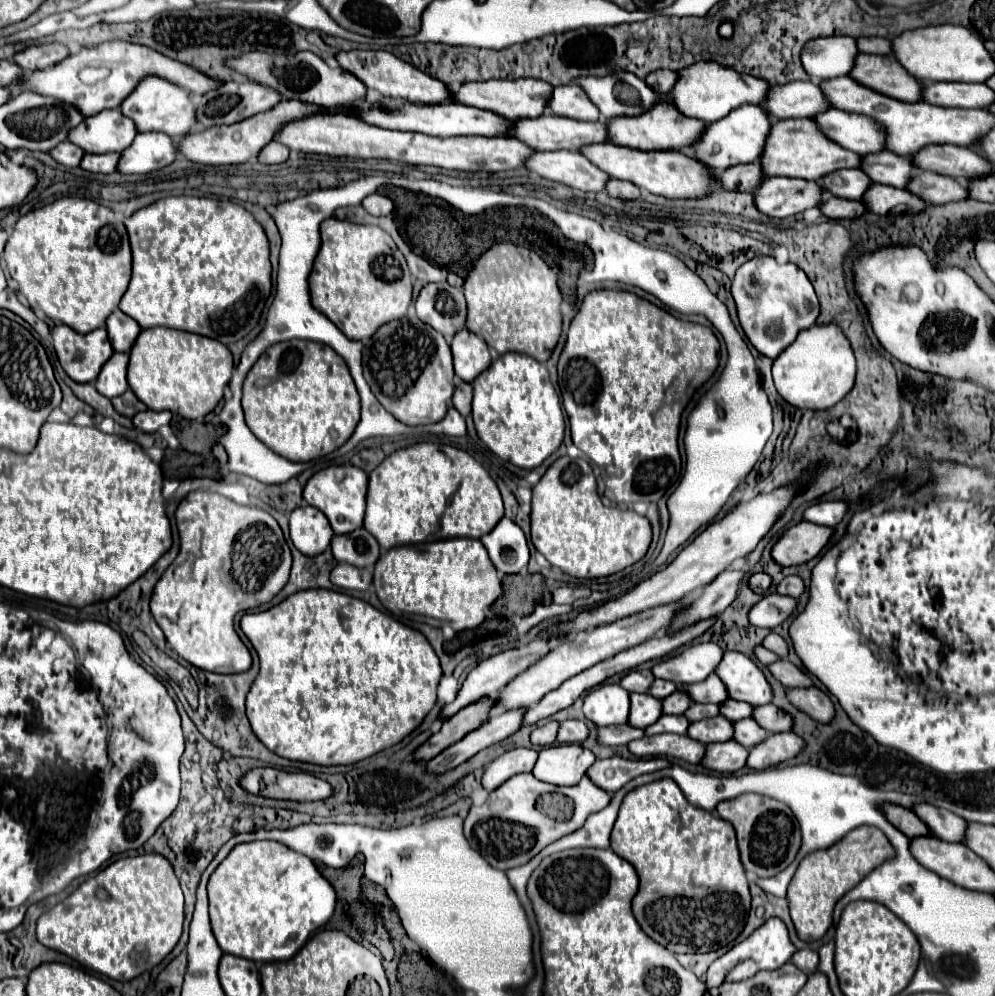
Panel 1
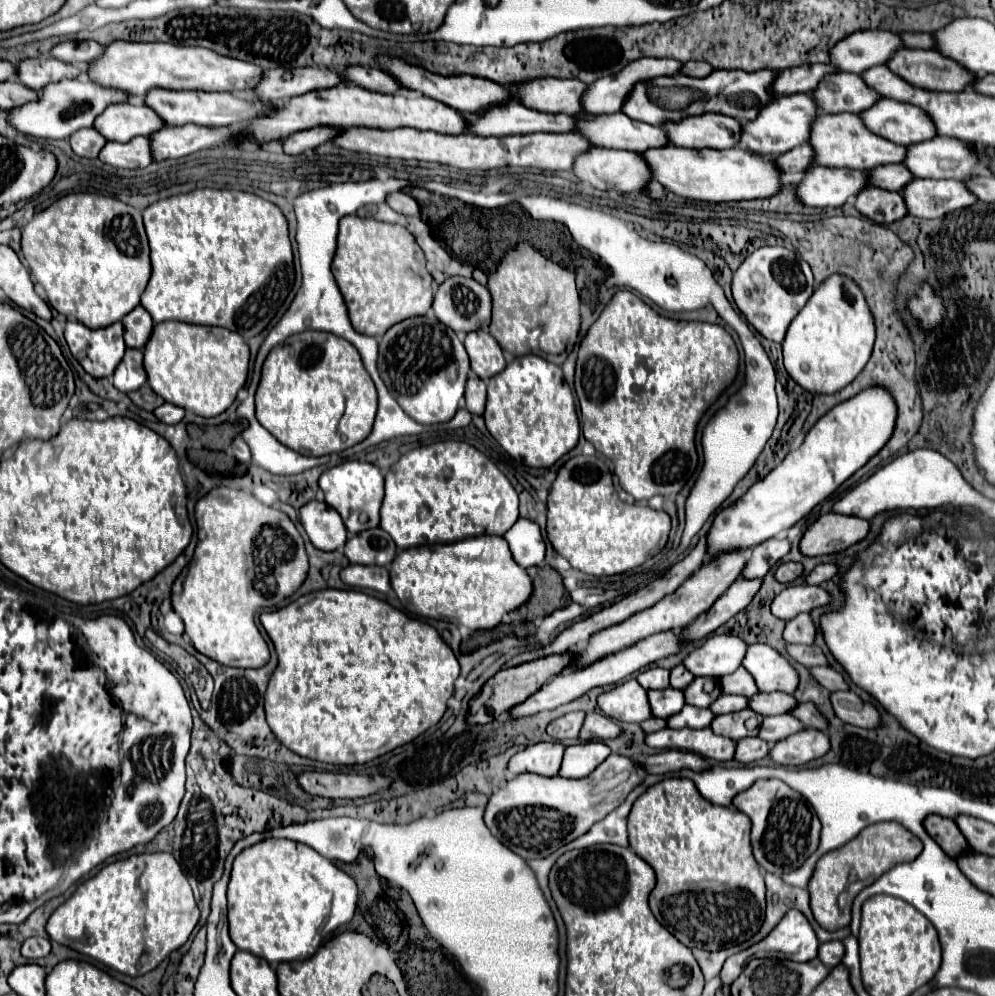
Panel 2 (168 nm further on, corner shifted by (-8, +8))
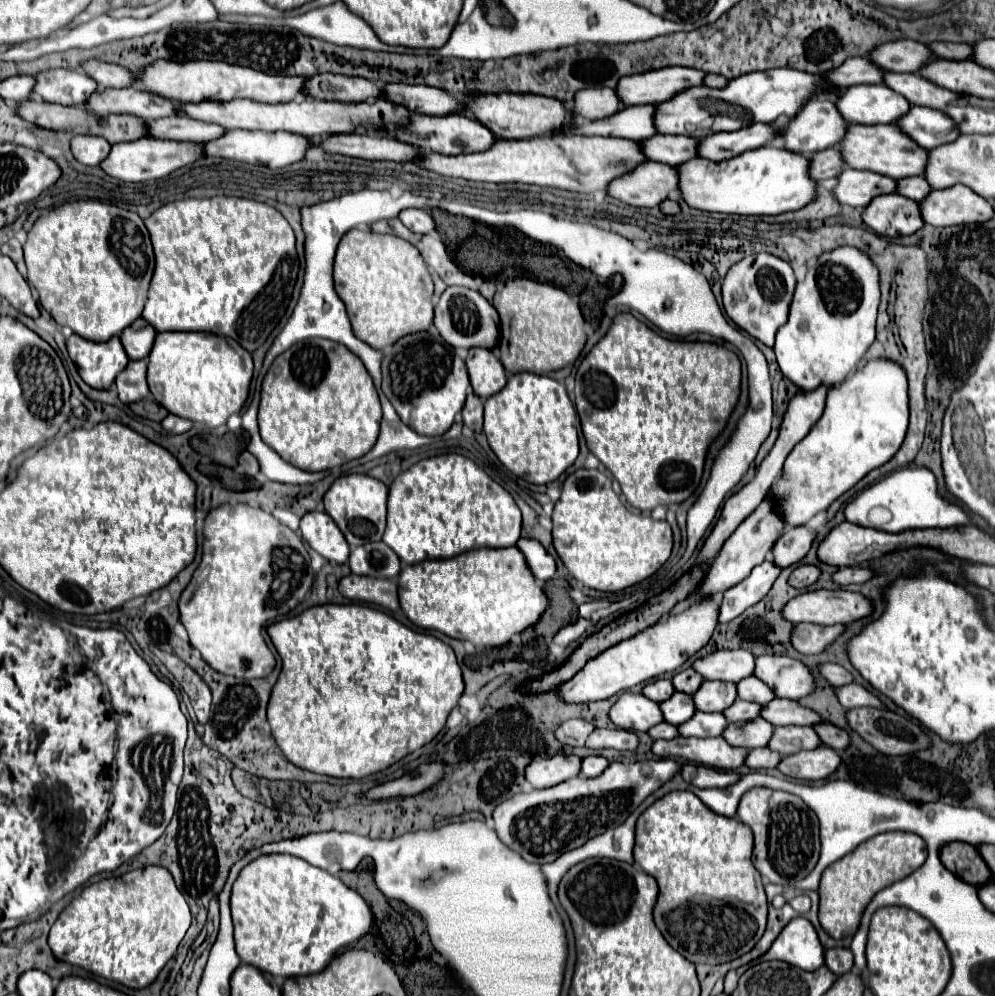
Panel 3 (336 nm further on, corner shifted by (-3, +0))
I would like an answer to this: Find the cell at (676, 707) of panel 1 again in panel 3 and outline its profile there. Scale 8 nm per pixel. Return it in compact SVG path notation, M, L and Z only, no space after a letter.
M706 680L694 694L696 710L702 712L722 712L724 708L730 708L736 698L736 684L722 680Z

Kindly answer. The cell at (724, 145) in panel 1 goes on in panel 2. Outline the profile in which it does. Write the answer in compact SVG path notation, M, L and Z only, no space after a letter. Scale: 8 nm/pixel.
M789 94L789 96L775 96L767 108L761 108L755 120L749 124L741 124L741 148L757 154L757 156L779 156L799 144L805 144L809 138L809 126L817 116L817 106L809 94Z

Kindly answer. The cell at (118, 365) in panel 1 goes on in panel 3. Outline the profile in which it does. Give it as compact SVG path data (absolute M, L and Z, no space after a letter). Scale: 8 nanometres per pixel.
M132 360L124 372L120 372L120 376L116 378L116 388L118 388L118 396L124 404L132 404L138 400L144 400L150 390L146 384L146 364L148 360Z

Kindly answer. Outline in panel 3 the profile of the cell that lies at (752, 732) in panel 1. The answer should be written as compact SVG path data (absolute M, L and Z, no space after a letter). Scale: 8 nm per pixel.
M778 726L774 728L774 736L768 744L768 748L782 752L782 756L796 754L800 750L814 750L822 746L820 736L814 732L814 728L808 726Z

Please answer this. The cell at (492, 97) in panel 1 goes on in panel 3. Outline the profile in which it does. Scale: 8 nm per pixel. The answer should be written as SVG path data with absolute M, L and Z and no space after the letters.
M586 88L576 94L570 110L578 120L602 120L616 114L622 106L614 88Z

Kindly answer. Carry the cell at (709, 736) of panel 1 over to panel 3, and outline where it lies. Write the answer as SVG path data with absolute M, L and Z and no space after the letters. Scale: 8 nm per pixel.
M756 718L744 724L730 724L724 730L724 740L730 746L744 746L744 748L760 748L766 746L768 740L772 738L774 726L770 722L766 722L764 718Z

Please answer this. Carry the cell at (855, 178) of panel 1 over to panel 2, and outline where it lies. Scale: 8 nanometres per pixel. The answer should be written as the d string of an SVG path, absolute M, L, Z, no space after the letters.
M885 164L885 168L873 168L873 172L865 172L869 176L867 186L877 186L893 192L901 192L903 186L913 178L913 174L903 164Z

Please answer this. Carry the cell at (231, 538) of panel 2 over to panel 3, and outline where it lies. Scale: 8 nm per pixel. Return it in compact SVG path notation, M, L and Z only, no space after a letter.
M248 504L220 506L206 516L204 522L204 558L200 568L210 568L208 576L196 588L188 606L180 606L180 622L186 626L190 644L202 658L220 674L234 678L264 678L274 666L276 658L264 642L262 628L280 616L294 610L314 582L310 554L302 538L288 526L280 524L272 514Z

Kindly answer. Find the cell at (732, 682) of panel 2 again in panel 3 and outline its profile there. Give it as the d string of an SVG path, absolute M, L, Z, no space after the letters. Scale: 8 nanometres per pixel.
M750 676L742 682L736 684L738 686L738 698L740 700L750 700L750 702L758 702L758 704L768 704L770 700L774 700L774 692L756 676Z

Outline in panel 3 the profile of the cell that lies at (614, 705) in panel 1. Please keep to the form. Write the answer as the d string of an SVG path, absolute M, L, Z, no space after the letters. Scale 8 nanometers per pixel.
M624 692L610 710L610 720L624 730L648 732L652 726L664 720L660 704L648 700L644 694Z

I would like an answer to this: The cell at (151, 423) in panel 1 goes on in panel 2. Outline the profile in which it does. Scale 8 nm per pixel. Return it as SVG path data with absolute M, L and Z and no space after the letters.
M163 404L163 406L159 406L159 408L155 408L155 412L153 412L161 422L165 422L165 424L177 424L181 418L183 418L183 414L185 414L185 410L183 408L179 408L179 406L175 406L175 404Z

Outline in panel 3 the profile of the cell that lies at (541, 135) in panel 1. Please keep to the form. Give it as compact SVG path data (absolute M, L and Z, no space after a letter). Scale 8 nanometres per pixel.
M656 134L642 142L644 154L650 160L664 162L670 166L680 166L692 158L698 158L698 138L692 136L664 136Z

